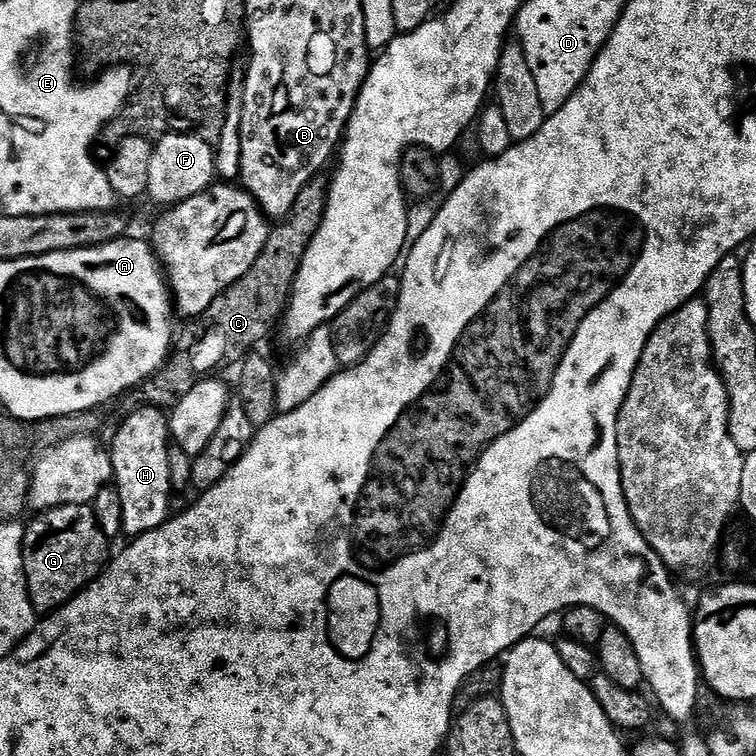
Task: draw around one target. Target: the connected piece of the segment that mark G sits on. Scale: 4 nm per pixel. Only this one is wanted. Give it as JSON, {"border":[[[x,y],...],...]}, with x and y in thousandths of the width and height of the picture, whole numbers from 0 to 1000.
{"border":[[[120,667],[65,672],[32,701],[32,763],[42,804],[50,812],[73,810],[112,775],[131,765],[143,749],[144,710],[135,706]]]}

